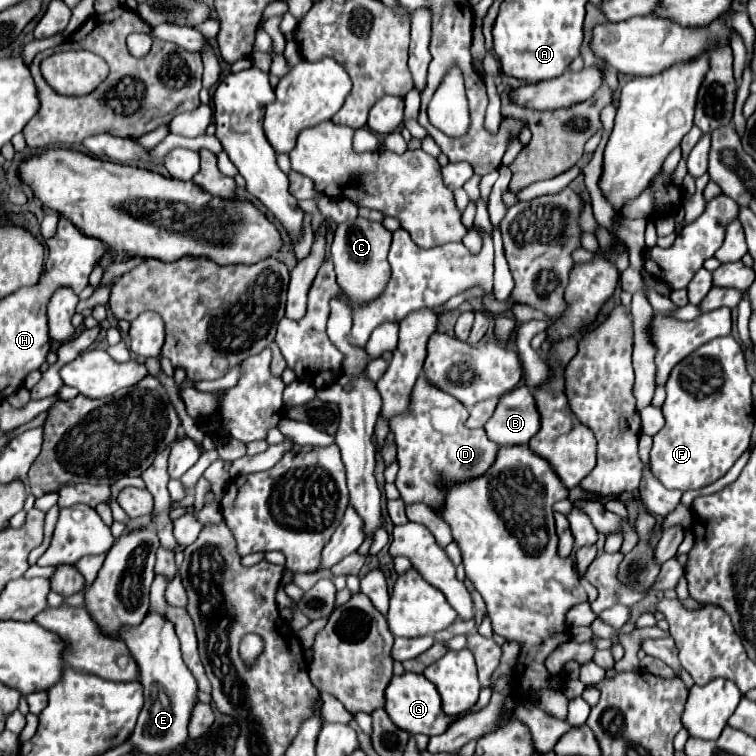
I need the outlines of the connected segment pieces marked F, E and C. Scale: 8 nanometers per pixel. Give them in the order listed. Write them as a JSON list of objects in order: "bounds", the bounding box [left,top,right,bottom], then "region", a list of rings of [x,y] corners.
[{"bounds":[651,336,755,492],"region":[[[733,336],[713,338],[671,370],[665,392],[665,426],[653,436],[651,474],[663,486],[681,492],[709,486],[747,450],[755,422],[743,348]]]},{"bounds":[121,612,199,754],"region":[[[151,612],[139,626],[123,626],[121,638],[125,640],[131,656],[137,662],[139,682],[143,684],[145,696],[145,706],[127,744],[133,744],[135,748],[147,754],[157,754],[163,750],[175,750],[175,746],[183,746],[183,742],[187,742],[189,738],[187,722],[197,702],[199,688],[193,674],[187,670],[181,658],[179,638],[175,634],[173,624],[165,616]]]},{"bounds":[331,216,391,308],"region":[[[359,216],[357,220],[337,226],[331,244],[331,258],[335,264],[337,284],[345,294],[349,306],[353,308],[365,306],[383,294],[391,278],[391,268],[387,262],[389,246],[391,246],[391,232],[381,222],[369,222]]]}]

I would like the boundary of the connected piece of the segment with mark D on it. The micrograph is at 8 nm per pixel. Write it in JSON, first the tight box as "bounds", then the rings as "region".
{"bounds":[389,372,499,512],"region":[[[423,372],[409,396],[409,408],[391,418],[389,426],[397,444],[397,490],[405,504],[423,502],[433,512],[439,512],[445,500],[445,484],[467,482],[483,476],[495,462],[499,444],[487,438],[485,430],[469,430],[465,426],[469,412],[453,396],[431,384]]]}

